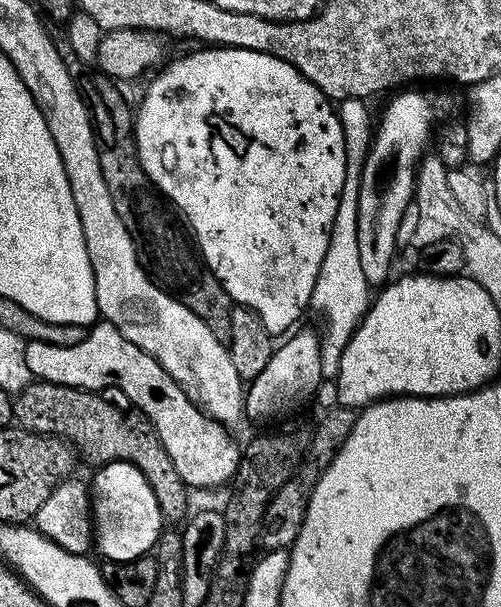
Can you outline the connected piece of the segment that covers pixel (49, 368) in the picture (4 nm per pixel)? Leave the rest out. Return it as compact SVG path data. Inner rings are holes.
M98 322L86 331L83 342L75 346L55 346L51 342L28 341L25 346L27 354L27 370L31 370L33 380L46 380L52 384L62 384L72 388L87 388L90 390L106 390L105 388L118 388L126 396L128 403L142 412L151 422L151 426L159 434L159 442L163 442L163 450L171 457L175 470L179 470L179 478L190 489L217 488L234 479L237 467L241 461L242 449L237 448L235 441L229 437L230 429L217 420L206 416L193 400L179 387L163 370L163 366L151 354L144 352L135 342L127 342L123 334L113 324Z

